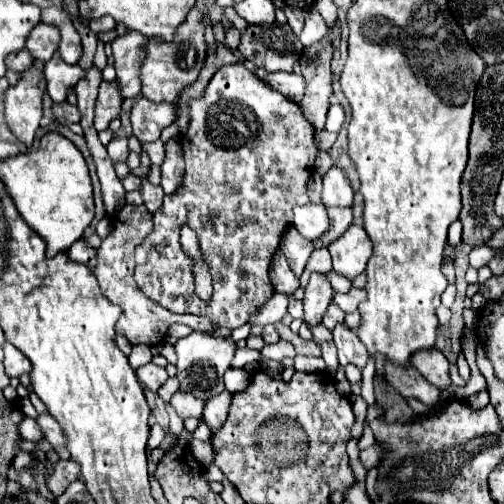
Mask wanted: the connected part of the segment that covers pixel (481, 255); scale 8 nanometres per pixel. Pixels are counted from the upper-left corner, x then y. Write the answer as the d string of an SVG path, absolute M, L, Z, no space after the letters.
M477 246L477 248L473 248L473 250L469 252L469 262L471 262L473 268L479 270L479 268L485 266L493 256L497 256L493 248L489 248L489 246Z

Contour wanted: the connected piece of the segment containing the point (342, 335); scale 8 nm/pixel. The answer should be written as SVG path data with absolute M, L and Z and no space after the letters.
M337 326L333 330L333 342L339 350L339 364L343 367L353 364L359 369L367 364L369 352L365 344L357 338L357 334L345 326Z

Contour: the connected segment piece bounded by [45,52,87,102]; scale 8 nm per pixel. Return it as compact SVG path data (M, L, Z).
M55 52L55 56L45 64L45 76L47 76L47 92L55 102L67 102L67 94L71 88L77 86L79 80L85 78L85 70L79 68L79 64L65 64L61 54Z

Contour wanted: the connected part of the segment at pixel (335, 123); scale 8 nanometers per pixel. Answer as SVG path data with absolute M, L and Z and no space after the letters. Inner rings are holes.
M333 100L333 102L331 102L331 108L329 108L329 114L327 114L325 130L329 130L329 132L339 132L341 126L343 126L343 122L345 122L345 110L343 110L343 106L341 106L337 100Z

